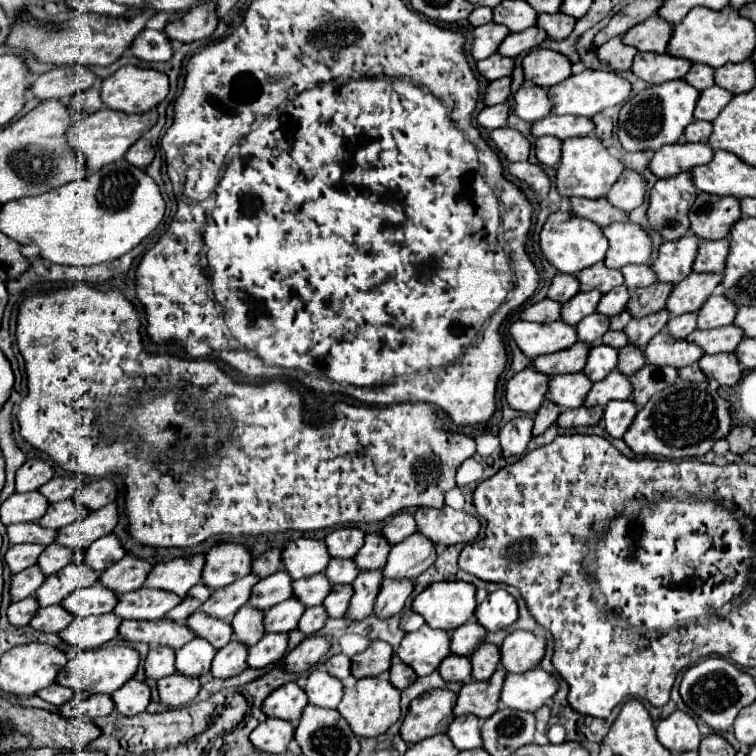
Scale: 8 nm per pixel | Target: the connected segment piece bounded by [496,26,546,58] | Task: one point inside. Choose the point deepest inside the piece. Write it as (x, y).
(515, 44)

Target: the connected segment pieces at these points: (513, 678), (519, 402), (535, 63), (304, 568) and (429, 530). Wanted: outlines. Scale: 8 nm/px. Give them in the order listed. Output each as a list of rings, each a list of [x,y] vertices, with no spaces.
[[[532,668],[524,674],[506,674],[502,702],[510,708],[536,712],[558,692],[558,680],[546,670]]]
[[[524,368],[522,372],[514,374],[506,384],[506,402],[512,410],[520,410],[532,414],[540,408],[546,394],[546,384],[550,376],[542,376],[532,368]]]
[[[532,50],[522,58],[524,80],[530,80],[542,88],[550,88],[566,80],[572,74],[570,66],[568,58],[554,50]]]
[[[298,538],[282,550],[282,564],[292,580],[308,578],[322,572],[328,560],[330,554],[326,552],[324,540]]]
[[[444,506],[440,510],[418,508],[414,512],[416,530],[430,538],[434,546],[454,546],[454,544],[468,544],[476,540],[480,522],[466,514],[464,510],[454,510]]]

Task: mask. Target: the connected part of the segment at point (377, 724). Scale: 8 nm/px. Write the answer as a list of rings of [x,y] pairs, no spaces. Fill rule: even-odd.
[[[386,676],[362,678],[356,688],[344,688],[344,698],[338,704],[338,712],[348,720],[352,732],[360,738],[374,738],[384,734],[400,718],[400,690],[390,684]]]

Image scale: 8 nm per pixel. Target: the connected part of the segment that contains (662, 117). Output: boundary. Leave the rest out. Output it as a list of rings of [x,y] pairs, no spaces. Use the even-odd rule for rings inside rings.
[[[672,80],[666,84],[658,84],[658,86],[646,86],[642,92],[630,96],[618,112],[618,140],[620,140],[622,148],[628,152],[656,152],[658,148],[662,148],[666,144],[678,142],[684,128],[690,122],[694,122],[692,112],[694,112],[698,96],[700,96],[700,92],[696,88],[692,88],[690,84],[686,84],[684,80]]]

